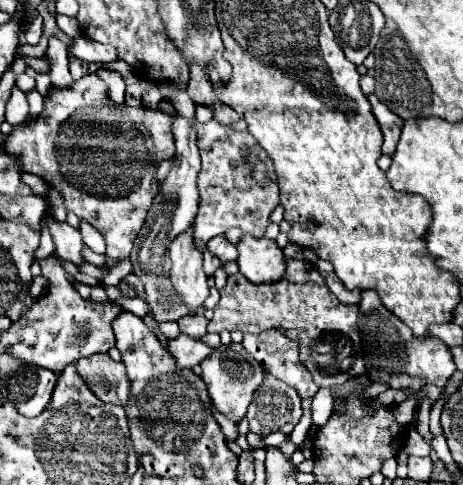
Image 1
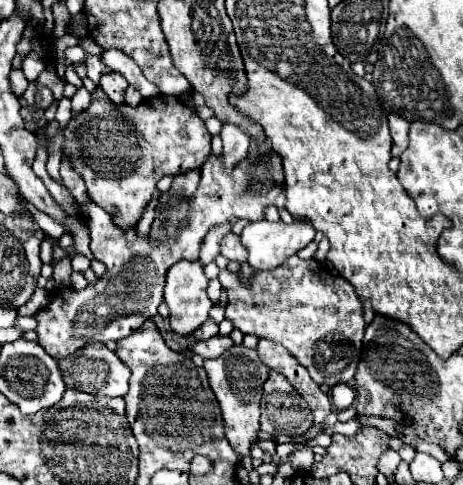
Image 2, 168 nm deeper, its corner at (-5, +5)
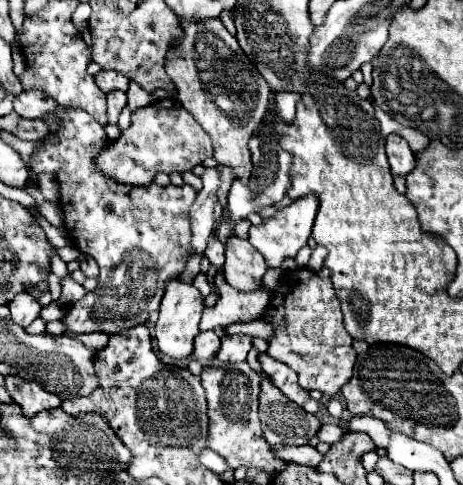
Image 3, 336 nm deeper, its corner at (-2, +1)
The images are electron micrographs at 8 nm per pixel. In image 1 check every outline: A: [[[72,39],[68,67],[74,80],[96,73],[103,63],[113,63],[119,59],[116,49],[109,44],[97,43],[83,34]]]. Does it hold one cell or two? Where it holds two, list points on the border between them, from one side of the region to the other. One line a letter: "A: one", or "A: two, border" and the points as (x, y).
A: two, border (70, 56), (73, 55), (99, 65)

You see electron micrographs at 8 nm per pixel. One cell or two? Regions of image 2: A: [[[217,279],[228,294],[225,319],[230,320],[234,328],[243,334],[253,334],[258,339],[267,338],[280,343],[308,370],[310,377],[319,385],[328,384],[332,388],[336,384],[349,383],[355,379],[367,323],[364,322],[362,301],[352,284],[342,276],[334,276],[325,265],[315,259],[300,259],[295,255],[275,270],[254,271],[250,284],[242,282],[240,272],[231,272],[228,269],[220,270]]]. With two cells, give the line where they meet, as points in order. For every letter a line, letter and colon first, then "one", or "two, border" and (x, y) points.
A: one

